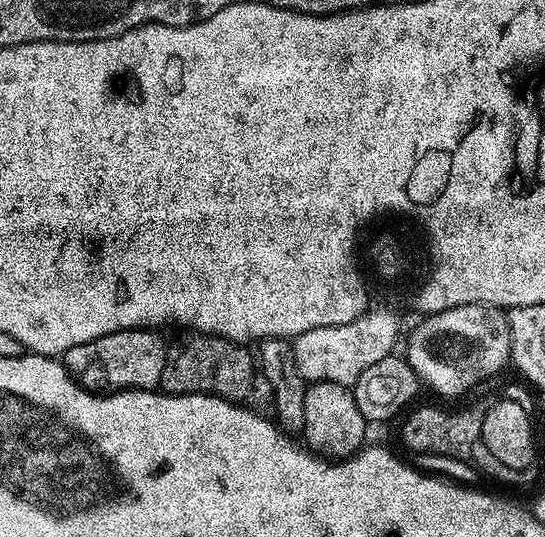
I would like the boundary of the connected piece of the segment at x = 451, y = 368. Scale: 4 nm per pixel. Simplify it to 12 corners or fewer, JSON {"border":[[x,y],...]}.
{"border":[[500,308],[428,314],[407,364],[439,395],[463,395],[511,358]]}

